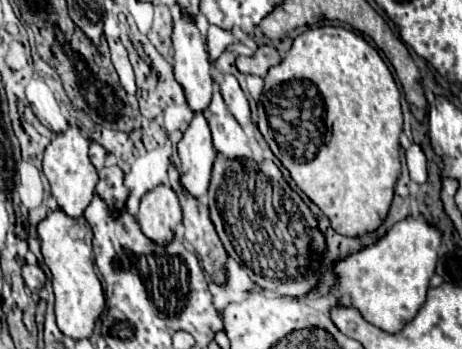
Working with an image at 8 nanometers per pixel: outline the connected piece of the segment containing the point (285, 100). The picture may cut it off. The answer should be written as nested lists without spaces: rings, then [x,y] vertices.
[[[334,25],[308,29],[294,39],[286,59],[268,71],[260,101],[274,131],[274,145],[278,147],[274,155],[308,199],[328,215],[334,231],[346,237],[374,233],[384,223],[394,197],[400,175],[398,137],[403,127],[400,91],[378,51],[352,29]]]

